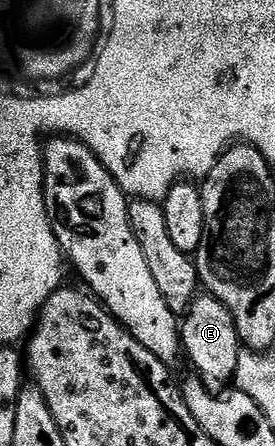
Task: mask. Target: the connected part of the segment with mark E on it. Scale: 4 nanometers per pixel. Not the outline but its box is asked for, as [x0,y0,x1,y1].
[181,296,241,394]

